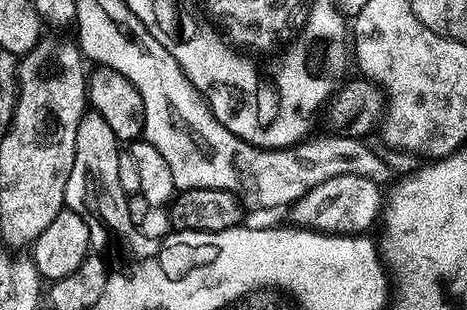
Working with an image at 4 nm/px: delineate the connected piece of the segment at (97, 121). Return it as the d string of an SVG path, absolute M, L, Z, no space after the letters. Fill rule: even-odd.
M86 111L81 118L81 126L77 126L77 146L73 158L73 170L69 174L69 182L65 182L64 205L83 206L91 204L95 212L103 212L110 204L126 205L128 193L121 190L117 182L117 162L121 151L121 142L109 130L109 125L99 114Z

